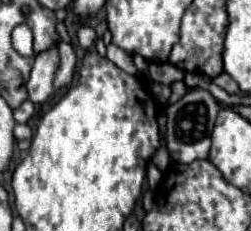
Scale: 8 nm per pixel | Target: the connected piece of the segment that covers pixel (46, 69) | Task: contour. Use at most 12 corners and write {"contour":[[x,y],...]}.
{"contour":[[57,47],[35,57],[27,81],[29,101],[43,103],[53,91]]}

